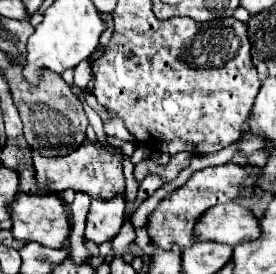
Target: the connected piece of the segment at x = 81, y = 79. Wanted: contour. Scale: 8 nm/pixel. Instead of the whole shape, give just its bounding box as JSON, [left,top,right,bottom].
[75,61,91,89]

